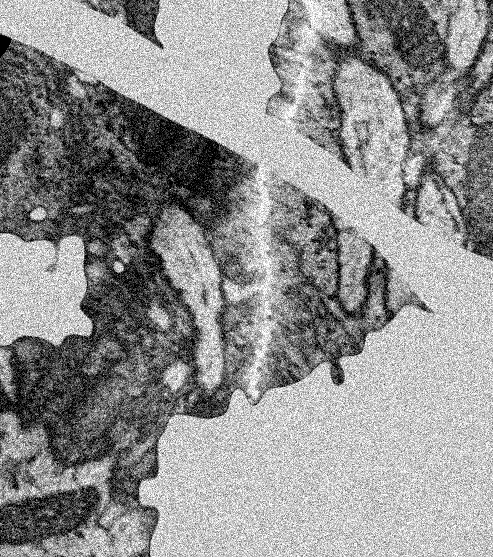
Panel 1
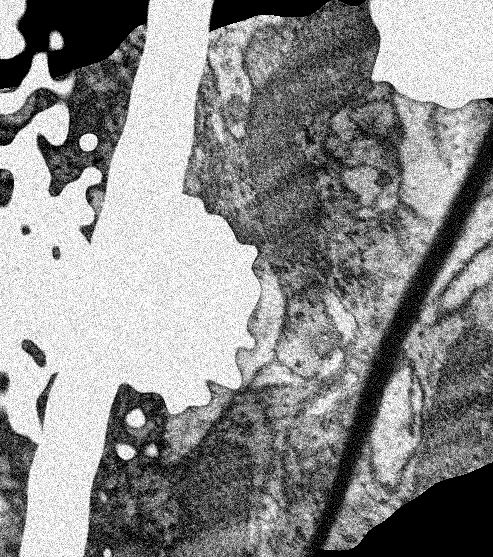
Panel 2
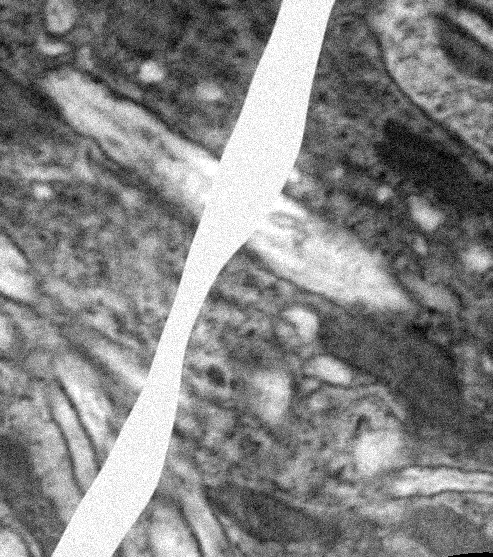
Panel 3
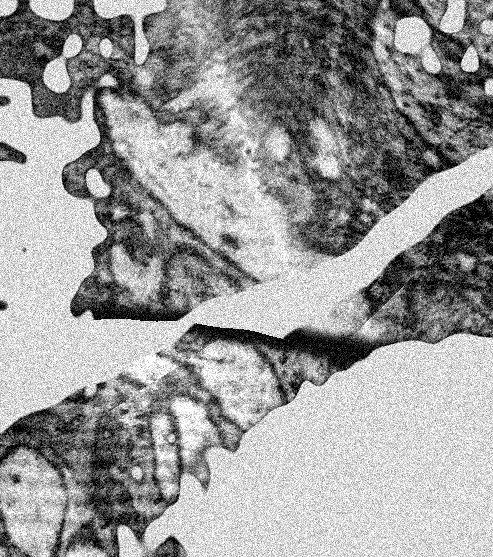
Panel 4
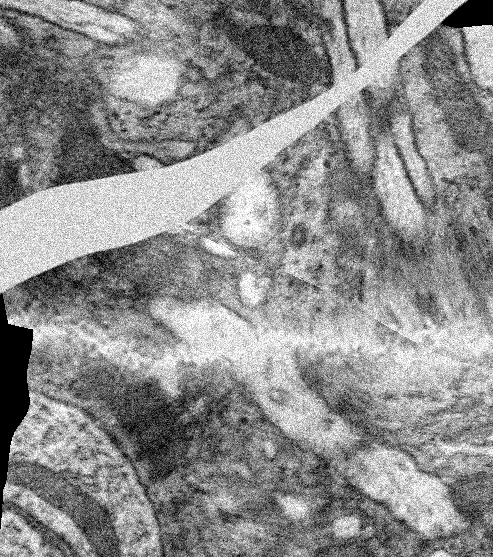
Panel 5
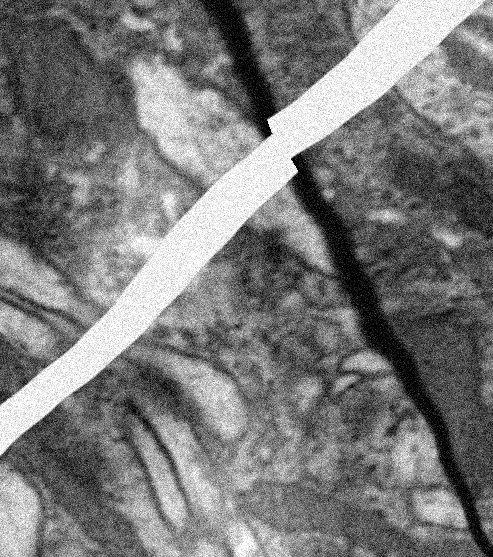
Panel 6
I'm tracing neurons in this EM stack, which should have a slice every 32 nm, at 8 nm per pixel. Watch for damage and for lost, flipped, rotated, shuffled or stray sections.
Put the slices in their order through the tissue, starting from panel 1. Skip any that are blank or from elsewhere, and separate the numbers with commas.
1, 2, 4, 6, 3, 5

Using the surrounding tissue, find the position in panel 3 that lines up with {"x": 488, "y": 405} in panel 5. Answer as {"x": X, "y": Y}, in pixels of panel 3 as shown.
{"x": 64, "y": 240}

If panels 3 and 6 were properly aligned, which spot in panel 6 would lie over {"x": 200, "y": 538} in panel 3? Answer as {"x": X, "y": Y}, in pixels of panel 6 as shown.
{"x": 232, "y": 548}

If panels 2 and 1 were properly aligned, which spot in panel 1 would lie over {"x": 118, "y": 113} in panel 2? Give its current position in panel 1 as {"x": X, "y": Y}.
{"x": 35, "y": 99}

